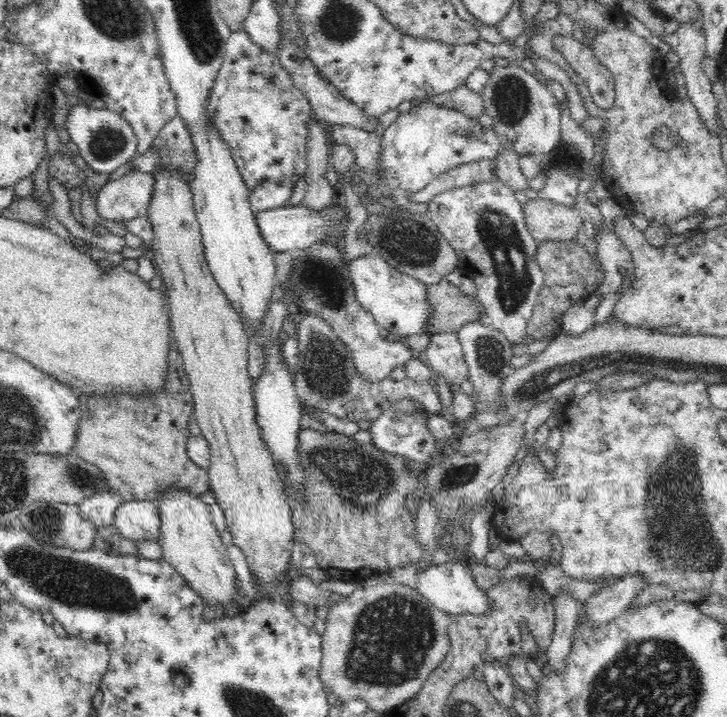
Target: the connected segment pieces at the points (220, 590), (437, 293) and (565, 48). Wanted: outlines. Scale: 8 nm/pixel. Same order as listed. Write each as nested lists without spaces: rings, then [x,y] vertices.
[[[169,489],[155,504],[161,518],[161,534],[156,542],[162,547],[163,559],[184,577],[206,605],[219,607],[219,615],[223,616],[226,606],[234,602],[238,593],[237,574],[210,515],[210,505],[190,495],[186,489]]]
[[[446,277],[433,285],[426,285],[432,314],[428,334],[458,332],[468,322],[478,322],[486,308],[480,305],[476,294],[470,297],[452,285]]]
[[[556,35],[553,44],[586,83],[594,103],[601,109],[612,108],[616,97],[615,80],[608,68],[599,62],[595,53],[574,37]]]

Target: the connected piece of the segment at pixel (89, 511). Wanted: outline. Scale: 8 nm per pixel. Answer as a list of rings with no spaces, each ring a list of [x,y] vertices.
[[[104,490],[84,500],[79,506],[80,513],[90,520],[97,528],[115,524],[114,513],[125,499],[116,492]]]

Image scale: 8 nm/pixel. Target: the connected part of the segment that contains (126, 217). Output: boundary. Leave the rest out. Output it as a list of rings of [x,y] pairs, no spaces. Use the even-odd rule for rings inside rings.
[[[140,169],[109,180],[96,196],[96,211],[108,222],[129,221],[148,214],[156,179]]]

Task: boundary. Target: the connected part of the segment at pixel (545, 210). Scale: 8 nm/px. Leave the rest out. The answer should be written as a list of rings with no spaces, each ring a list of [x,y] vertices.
[[[537,197],[522,204],[524,222],[537,241],[572,240],[582,229],[583,215],[578,209]]]

